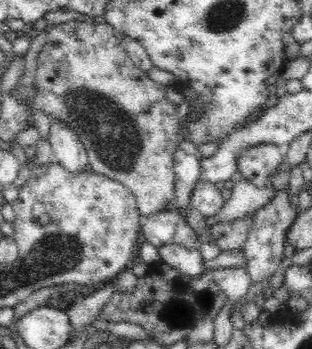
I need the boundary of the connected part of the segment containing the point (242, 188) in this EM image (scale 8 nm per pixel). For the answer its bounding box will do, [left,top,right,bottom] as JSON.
[208,177,275,227]

